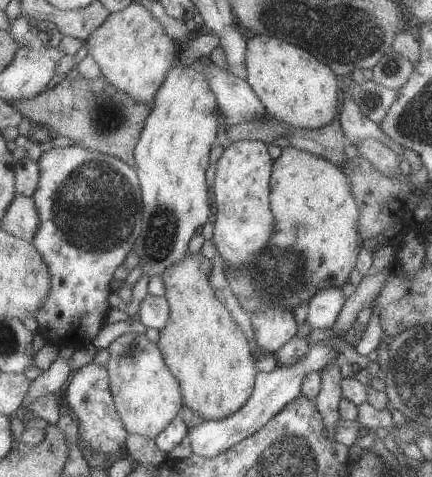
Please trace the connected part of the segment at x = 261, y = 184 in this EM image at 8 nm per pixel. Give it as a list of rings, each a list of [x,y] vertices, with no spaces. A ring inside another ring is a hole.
[[[243,140],[231,143],[215,164],[215,178],[213,184],[213,200],[215,200],[215,216],[212,220],[213,237],[217,254],[223,261],[223,270],[241,268],[253,264],[261,248],[269,242],[273,234],[273,218],[269,208],[269,180],[272,172],[272,161],[263,142]]]

